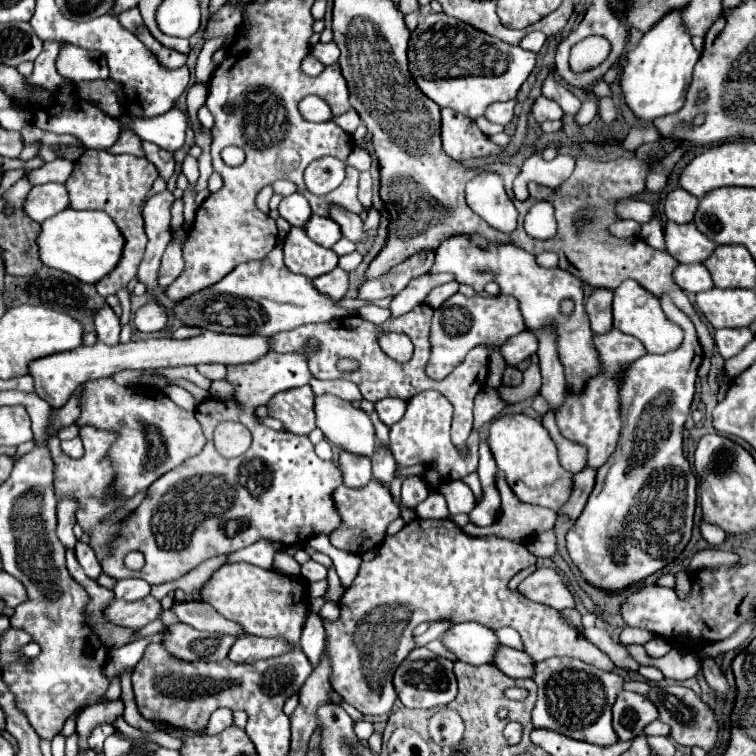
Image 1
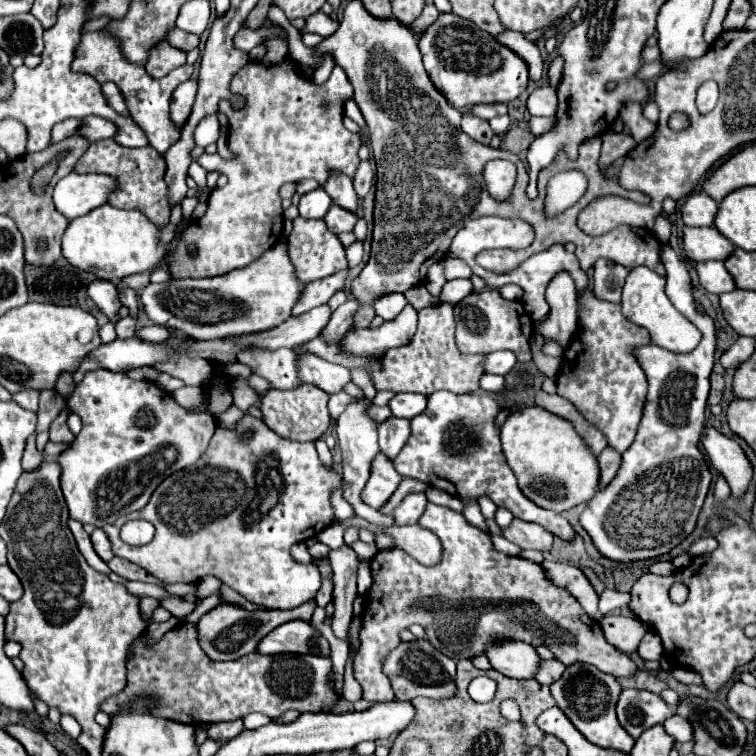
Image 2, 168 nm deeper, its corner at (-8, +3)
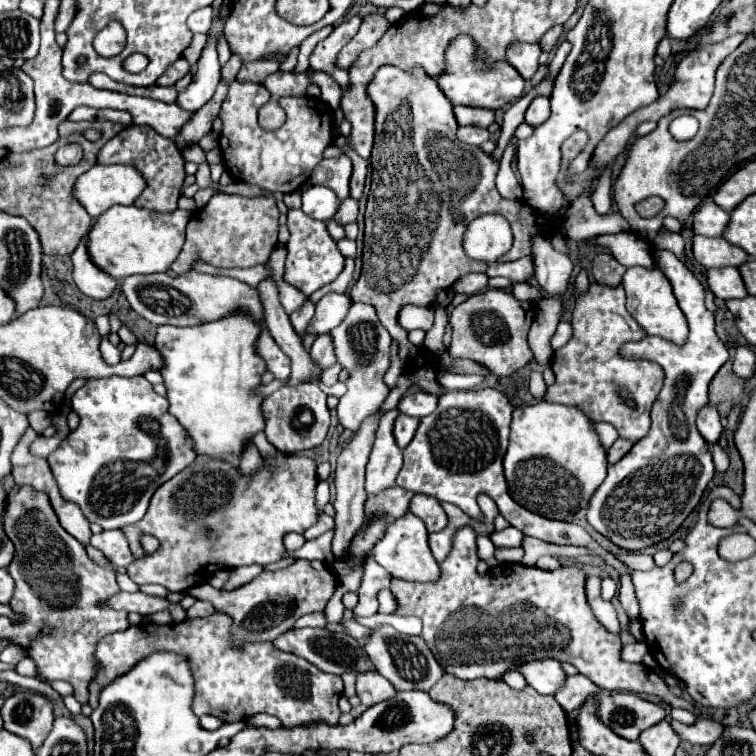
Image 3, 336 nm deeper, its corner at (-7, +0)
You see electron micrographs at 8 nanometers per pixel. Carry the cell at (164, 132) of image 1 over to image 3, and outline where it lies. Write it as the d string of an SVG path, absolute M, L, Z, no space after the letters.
M219 16L213 20L213 26L209 30L207 46L197 62L197 72L193 74L191 84L179 92L177 106L183 110L199 110L205 100L209 100L217 88L217 82L221 78L221 64L217 60L217 36L223 30L223 22Z

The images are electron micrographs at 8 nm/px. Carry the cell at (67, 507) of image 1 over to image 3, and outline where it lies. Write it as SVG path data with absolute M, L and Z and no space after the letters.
M109 376L87 380L87 384L73 394L71 402L81 422L77 430L69 432L61 446L47 456L47 462L59 484L61 496L75 502L83 510L83 516L89 522L99 524L103 530L121 528L141 520L155 490L197 458L191 438L187 438L187 430L169 414L167 398L159 396L143 376Z

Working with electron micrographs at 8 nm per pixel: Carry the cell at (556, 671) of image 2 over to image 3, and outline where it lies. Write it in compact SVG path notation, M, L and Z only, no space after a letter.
M581 674L567 676L567 682L563 682L563 690L559 694L553 694L559 706L569 714L571 710L579 708L591 694L599 694L601 688L597 688L591 680L587 680Z

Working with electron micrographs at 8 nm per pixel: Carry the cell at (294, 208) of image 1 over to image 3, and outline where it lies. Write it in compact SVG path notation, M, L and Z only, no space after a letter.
M311 186L303 192L301 210L315 220L321 220L321 222L331 220L333 214L337 212L337 206L339 206L339 198L325 186Z

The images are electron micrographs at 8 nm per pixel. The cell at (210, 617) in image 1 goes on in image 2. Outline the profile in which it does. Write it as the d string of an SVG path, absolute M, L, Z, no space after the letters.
M162 597L160 607L168 609L174 617L186 617L186 615L190 615L194 611L196 603L190 603L186 599L182 599L182 597Z

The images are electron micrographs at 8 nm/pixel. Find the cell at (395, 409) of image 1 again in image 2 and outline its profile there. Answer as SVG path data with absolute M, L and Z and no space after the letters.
M398 393L388 405L390 405L394 417L412 419L412 417L420 415L426 409L426 403L428 403L426 395L420 395L420 393Z

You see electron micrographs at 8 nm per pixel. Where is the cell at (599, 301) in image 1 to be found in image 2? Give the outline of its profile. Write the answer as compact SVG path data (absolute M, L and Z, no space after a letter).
M598 259L594 263L594 293L598 299L620 303L622 287L626 281L628 269L620 267L614 261Z

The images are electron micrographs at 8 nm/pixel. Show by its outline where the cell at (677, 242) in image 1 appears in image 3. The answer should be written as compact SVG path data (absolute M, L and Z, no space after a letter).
M693 236L693 256L705 268L719 268L719 266L741 266L747 260L747 254L729 244L725 238L703 238Z

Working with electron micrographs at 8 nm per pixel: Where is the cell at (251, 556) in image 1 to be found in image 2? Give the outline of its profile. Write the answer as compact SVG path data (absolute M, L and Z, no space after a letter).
M212 575L204 577L204 579L196 585L196 599L198 599L198 601L204 601L208 595L212 595L214 591L218 591L220 585L222 585L220 579L216 579L216 577L212 577Z

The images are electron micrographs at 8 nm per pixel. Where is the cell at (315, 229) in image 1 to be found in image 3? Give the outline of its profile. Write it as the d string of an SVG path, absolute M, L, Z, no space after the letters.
M345 198L345 200L339 204L339 210L335 212L333 220L335 220L339 226L345 226L345 224L349 224L349 222L355 222L355 220L357 220L357 200Z

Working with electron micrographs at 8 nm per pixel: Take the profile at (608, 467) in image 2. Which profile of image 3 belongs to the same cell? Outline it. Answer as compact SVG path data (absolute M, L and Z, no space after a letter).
M619 438L619 440L617 440L617 442L607 450L607 462L609 462L609 464L619 462L619 460L621 460L629 450L631 450L631 446L633 446L633 442Z

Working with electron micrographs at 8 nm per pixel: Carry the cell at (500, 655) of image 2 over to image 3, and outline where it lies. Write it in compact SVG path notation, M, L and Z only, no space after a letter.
M553 658L527 662L523 666L517 666L517 672L525 676L527 684L541 694L553 694L557 688L561 688L565 680L565 672L561 670L561 664Z

